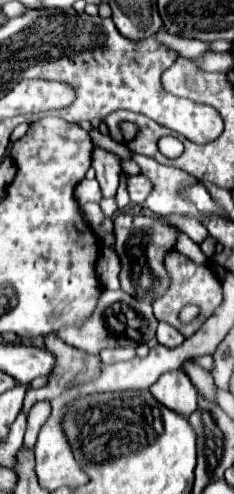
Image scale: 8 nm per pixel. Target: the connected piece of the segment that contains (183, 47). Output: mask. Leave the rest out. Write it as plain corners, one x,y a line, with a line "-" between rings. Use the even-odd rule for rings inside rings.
164,30
158,32
158,38
160,38
166,46
174,48
176,52
180,52
184,58
196,58
198,54
202,54
204,50
208,50
208,44
204,44
204,42
200,42
200,40
184,40
184,38
172,36
172,34
164,32

